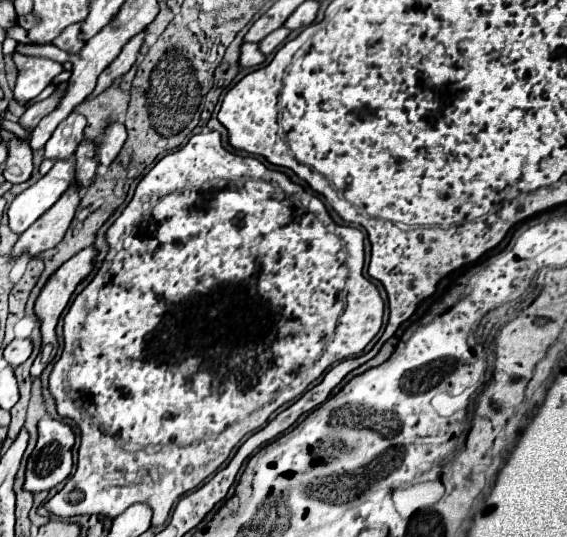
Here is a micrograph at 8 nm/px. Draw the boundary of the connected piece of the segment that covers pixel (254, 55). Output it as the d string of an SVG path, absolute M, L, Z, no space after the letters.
M243 44L241 54L239 54L239 68L253 68L263 64L265 56L259 52L257 44Z

